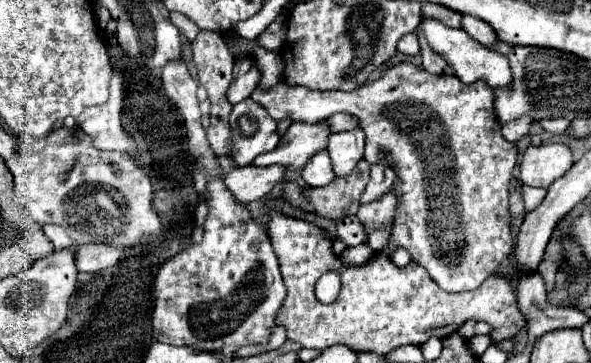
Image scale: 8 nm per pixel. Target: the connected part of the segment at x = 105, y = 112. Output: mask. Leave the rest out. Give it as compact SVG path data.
M112 71L110 79L110 97L104 105L86 109L76 125L88 133L98 149L106 151L126 151L134 159L138 159L134 141L122 129L122 110L124 103L126 77L122 71Z

